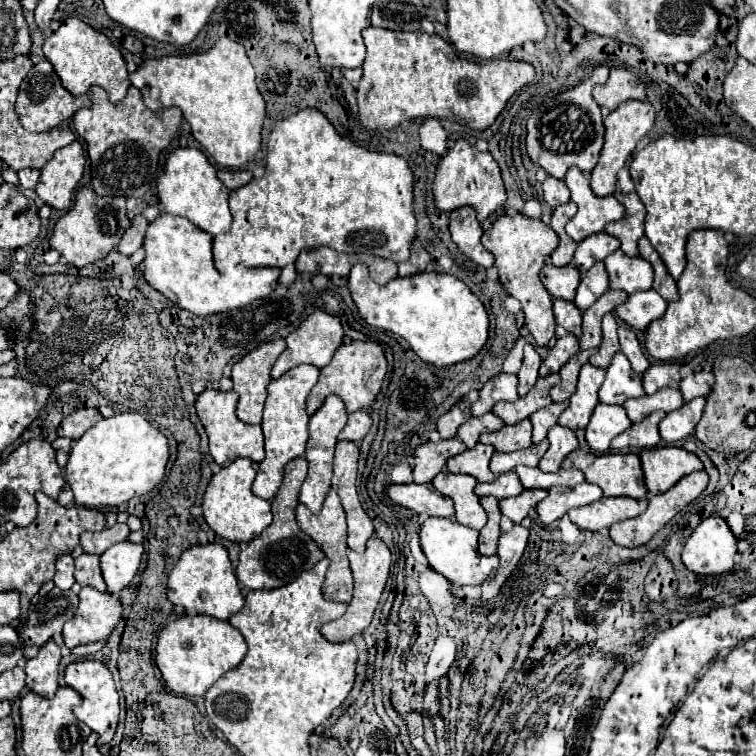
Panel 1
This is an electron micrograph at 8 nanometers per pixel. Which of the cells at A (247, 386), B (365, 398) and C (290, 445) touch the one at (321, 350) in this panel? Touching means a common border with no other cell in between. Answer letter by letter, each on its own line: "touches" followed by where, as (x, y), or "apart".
A: touches (278, 358)
B: touches (334, 353)
C: touches (296, 366)

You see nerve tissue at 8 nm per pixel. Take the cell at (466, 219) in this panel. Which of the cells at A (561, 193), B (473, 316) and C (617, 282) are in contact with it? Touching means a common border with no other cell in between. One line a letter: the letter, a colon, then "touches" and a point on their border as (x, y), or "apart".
A: apart
B: apart
C: apart

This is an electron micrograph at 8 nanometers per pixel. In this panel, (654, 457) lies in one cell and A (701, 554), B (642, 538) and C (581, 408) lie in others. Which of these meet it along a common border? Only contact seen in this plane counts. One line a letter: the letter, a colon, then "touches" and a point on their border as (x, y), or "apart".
A: apart
B: touches (676, 483)
C: apart

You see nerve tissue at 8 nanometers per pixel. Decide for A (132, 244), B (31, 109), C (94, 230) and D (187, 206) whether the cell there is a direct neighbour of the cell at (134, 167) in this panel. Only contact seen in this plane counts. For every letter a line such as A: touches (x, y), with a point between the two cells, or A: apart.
A: apart
B: touches (82, 106)
C: touches (104, 195)
D: touches (163, 167)

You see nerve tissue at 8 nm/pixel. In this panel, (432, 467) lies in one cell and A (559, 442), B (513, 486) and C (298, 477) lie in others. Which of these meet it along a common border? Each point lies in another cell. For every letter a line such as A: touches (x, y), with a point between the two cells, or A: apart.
A: apart
B: apart
C: apart

